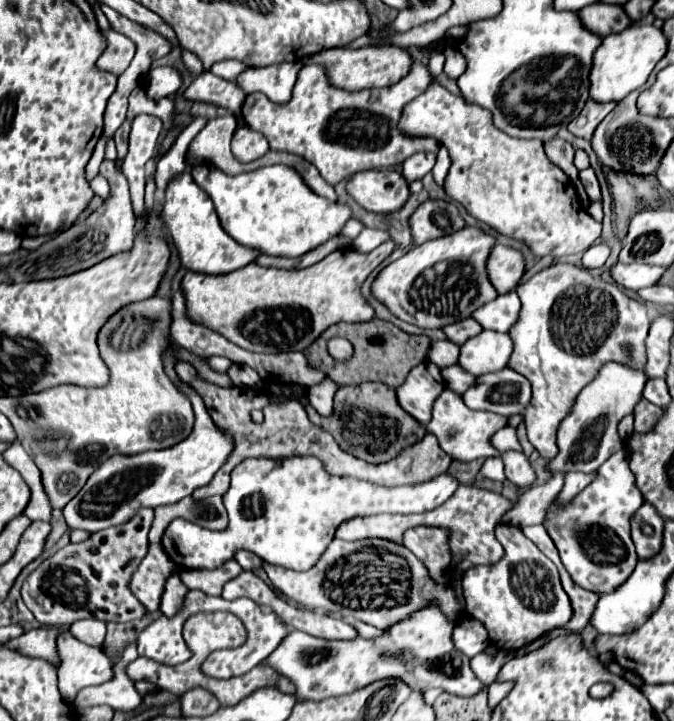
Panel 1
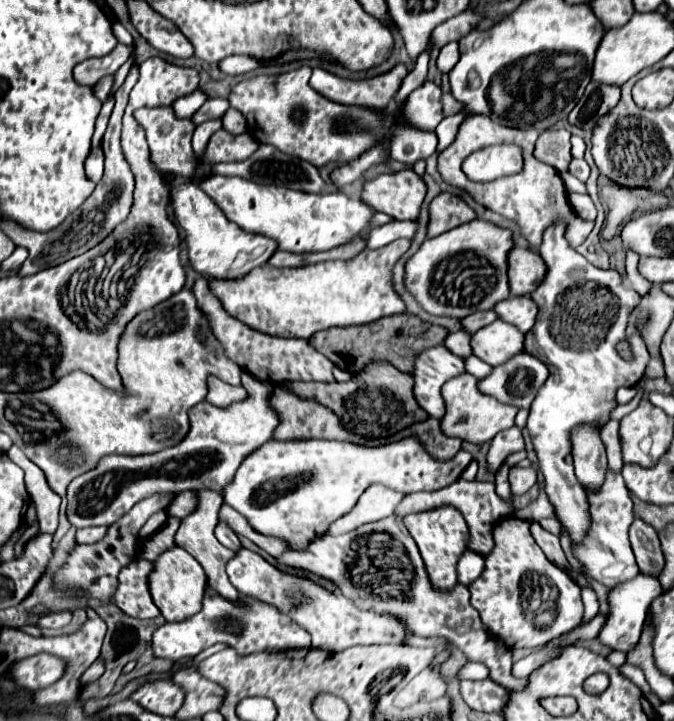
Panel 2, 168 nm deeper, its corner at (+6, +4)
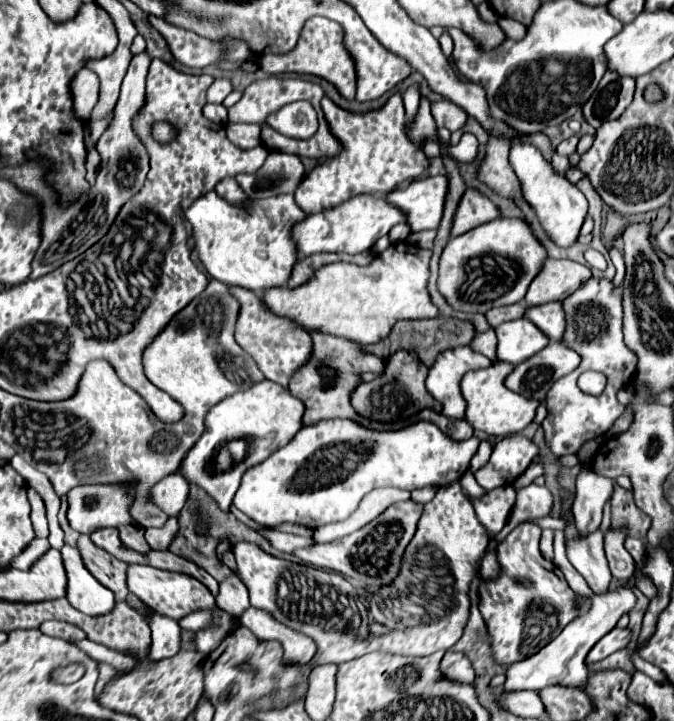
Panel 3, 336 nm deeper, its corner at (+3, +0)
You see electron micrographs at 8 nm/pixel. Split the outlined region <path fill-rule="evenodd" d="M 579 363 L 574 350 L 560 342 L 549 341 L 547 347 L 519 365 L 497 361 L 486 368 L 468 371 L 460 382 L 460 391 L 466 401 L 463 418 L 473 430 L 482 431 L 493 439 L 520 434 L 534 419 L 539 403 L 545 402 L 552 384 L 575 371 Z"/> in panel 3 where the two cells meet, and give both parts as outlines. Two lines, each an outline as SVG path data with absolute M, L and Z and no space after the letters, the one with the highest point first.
M549 341L548 346L516 365L504 379L504 385L523 398L545 402L552 384L575 371L580 363L574 350L560 342Z
M497 361L486 368L464 374L460 382L460 391L466 401L463 418L473 427L473 430L482 431L493 439L499 439L512 434L520 434L534 419L539 402L523 398L504 385L505 377L512 372L514 367L511 363Z

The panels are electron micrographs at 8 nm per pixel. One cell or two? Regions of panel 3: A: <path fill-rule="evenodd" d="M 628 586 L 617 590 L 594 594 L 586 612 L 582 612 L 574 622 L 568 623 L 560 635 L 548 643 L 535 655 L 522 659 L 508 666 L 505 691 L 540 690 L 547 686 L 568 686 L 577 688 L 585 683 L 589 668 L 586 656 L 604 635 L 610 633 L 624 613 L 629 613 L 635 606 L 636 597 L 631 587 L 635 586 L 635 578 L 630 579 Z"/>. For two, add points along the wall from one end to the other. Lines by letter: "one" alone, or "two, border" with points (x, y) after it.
A: one

